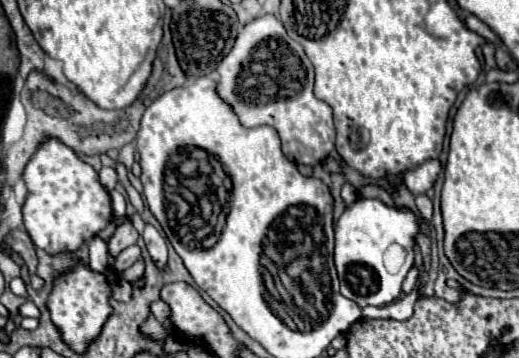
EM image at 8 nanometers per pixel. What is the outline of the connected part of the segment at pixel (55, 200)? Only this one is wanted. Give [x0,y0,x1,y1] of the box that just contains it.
[22,138,112,254]

